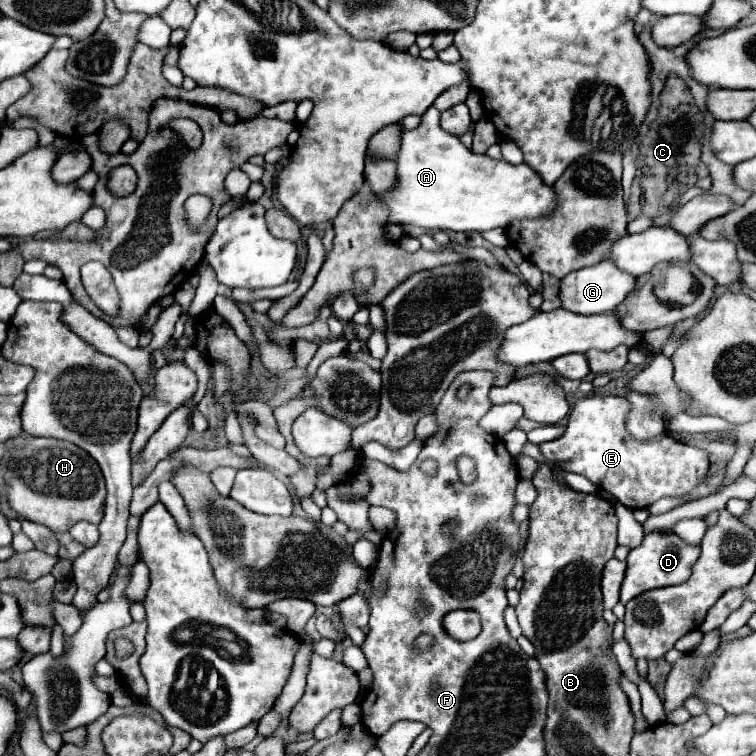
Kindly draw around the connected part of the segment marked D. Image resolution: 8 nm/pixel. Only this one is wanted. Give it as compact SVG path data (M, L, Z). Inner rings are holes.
M655 531L655 533L645 535L641 547L629 551L619 601L627 603L627 601L631 601L633 597L637 597L637 595L641 595L645 591L685 583L689 579L691 567L697 561L697 557L699 557L699 547L685 545L683 539L679 539L675 533L659 533L659 531Z

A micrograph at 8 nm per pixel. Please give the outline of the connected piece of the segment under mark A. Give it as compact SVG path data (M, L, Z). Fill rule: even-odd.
M435 107L425 111L419 127L403 131L401 147L393 161L397 165L395 183L389 191L375 197L389 209L391 223L397 225L419 225L439 231L487 231L507 227L515 219L535 219L535 215L543 215L553 209L553 187L545 187L533 169L529 169L525 163L509 165L505 161L493 161L487 155L475 155L457 137L441 129L439 111Z

